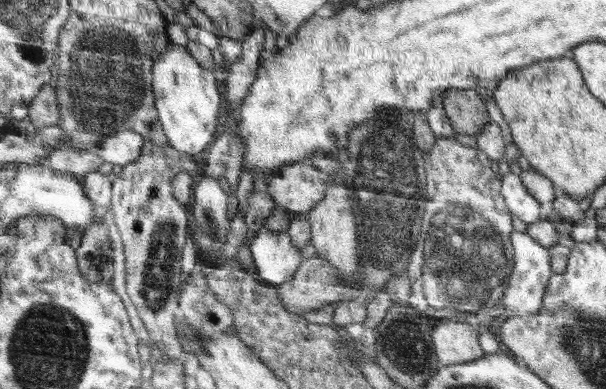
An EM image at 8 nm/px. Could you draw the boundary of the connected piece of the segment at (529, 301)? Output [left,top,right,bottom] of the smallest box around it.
[502,230,554,317]

